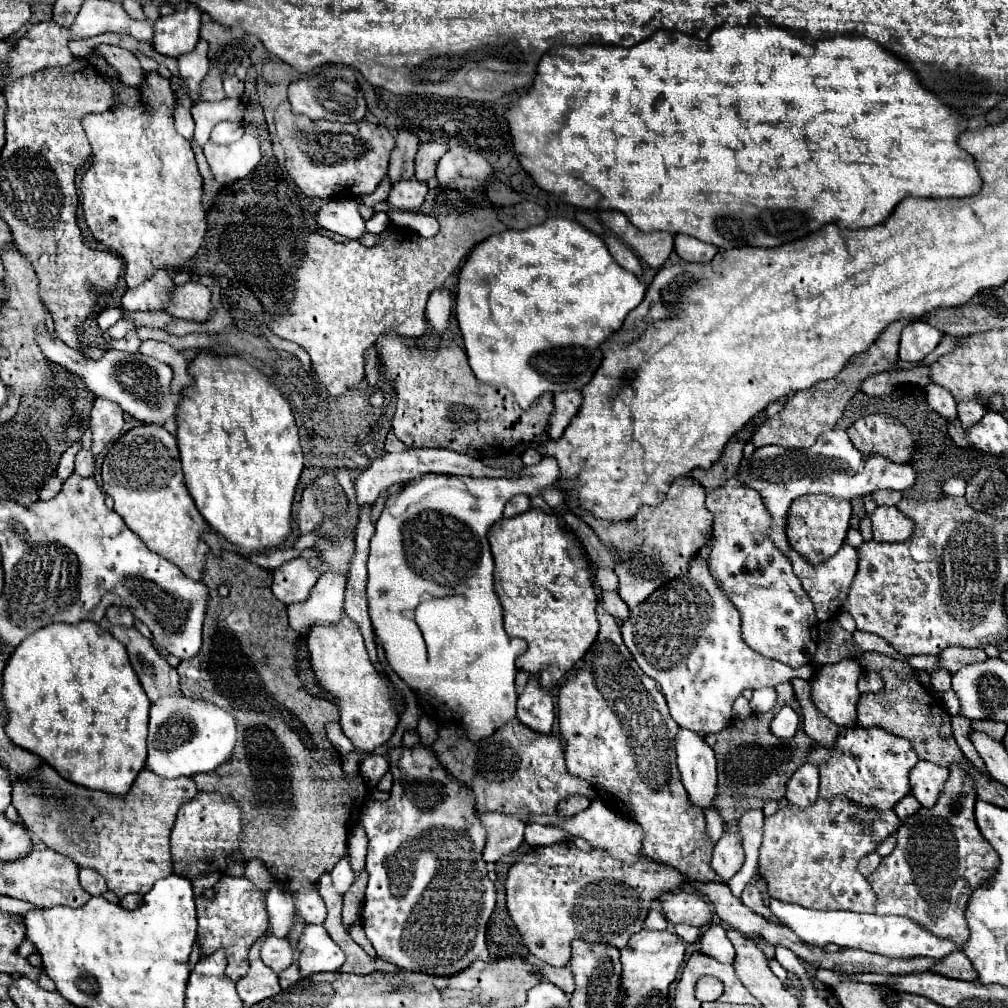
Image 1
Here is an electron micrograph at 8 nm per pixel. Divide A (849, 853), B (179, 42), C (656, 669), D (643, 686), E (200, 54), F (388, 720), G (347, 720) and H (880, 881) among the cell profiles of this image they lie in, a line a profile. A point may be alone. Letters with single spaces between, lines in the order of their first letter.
A
B
C
D
E
F G
H

